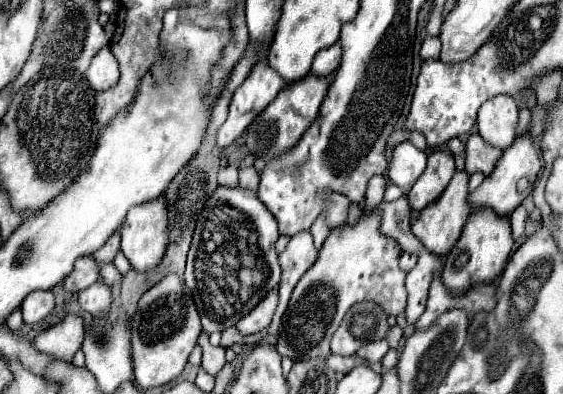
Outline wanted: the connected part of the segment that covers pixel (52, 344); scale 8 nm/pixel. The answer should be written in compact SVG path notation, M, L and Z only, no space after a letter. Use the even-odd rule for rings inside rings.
M69 314L59 324L37 334L33 338L33 348L53 358L73 358L75 352L81 348L83 334L83 318Z

